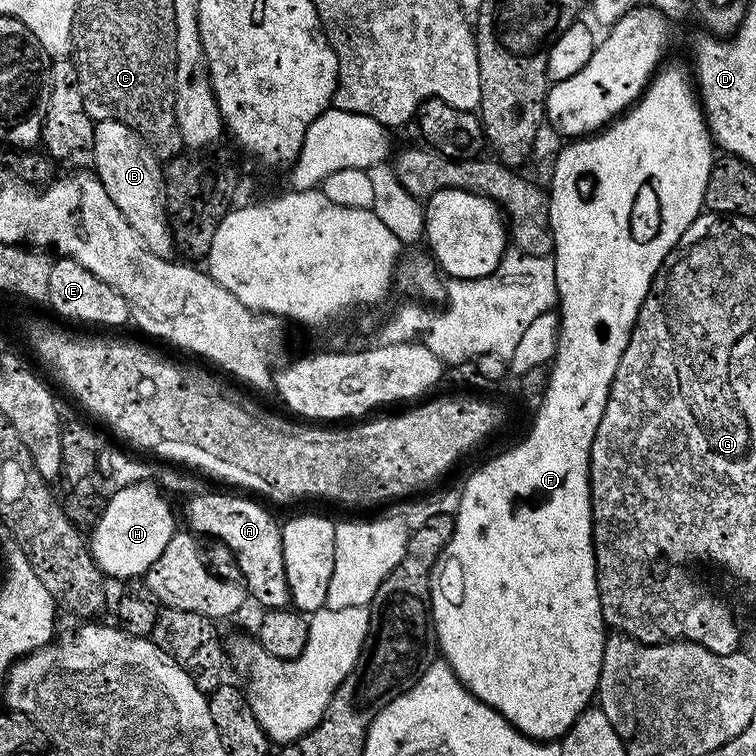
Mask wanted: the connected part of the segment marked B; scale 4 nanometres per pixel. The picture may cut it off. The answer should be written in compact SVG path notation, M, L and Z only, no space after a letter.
M97 120L94 124L94 146L92 147L94 174L106 186L110 202L122 210L130 232L141 240L149 252L168 258L173 255L172 232L168 215L164 209L161 192L161 161L141 140L140 135L127 128L120 120Z

